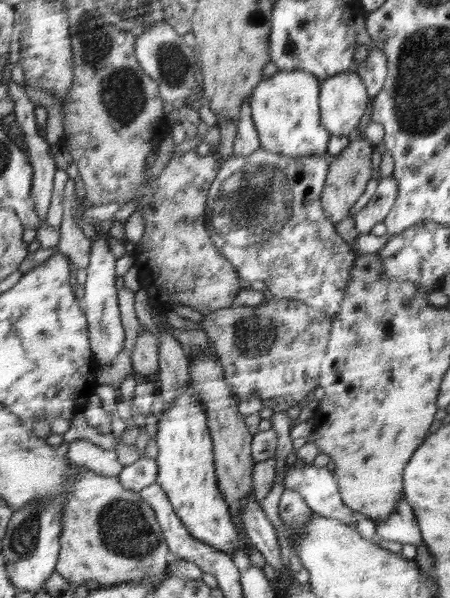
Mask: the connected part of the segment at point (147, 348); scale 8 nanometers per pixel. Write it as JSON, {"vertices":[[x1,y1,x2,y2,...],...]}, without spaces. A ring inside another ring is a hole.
{"vertices":[[145,328,137,337,135,352,130,357,133,370,135,374,156,382,159,374,159,342,155,335]]}

